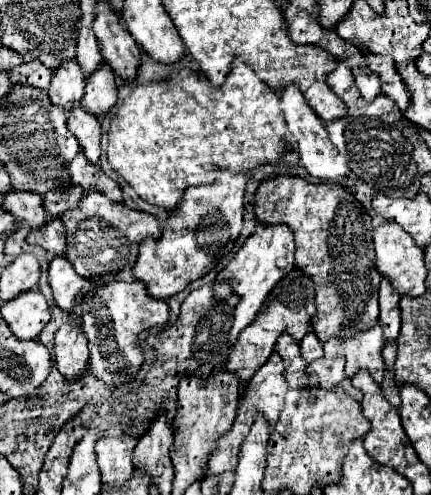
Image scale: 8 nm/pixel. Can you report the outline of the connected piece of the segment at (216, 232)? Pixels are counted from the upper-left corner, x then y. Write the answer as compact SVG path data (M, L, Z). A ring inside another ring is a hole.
M217 170L215 174L217 176L211 184L191 186L185 190L177 208L173 208L169 212L169 216L165 220L165 228L159 238L145 238L139 244L139 258L137 258L137 264L133 266L133 276L145 282L145 286L153 298L167 300L169 296L181 292L189 282L193 282L193 280L205 276L209 270L213 270L217 260L233 248L233 242L237 240L237 236L241 232L243 210L245 210L245 202L243 202L245 184L249 178L245 172L233 174L229 170Z

